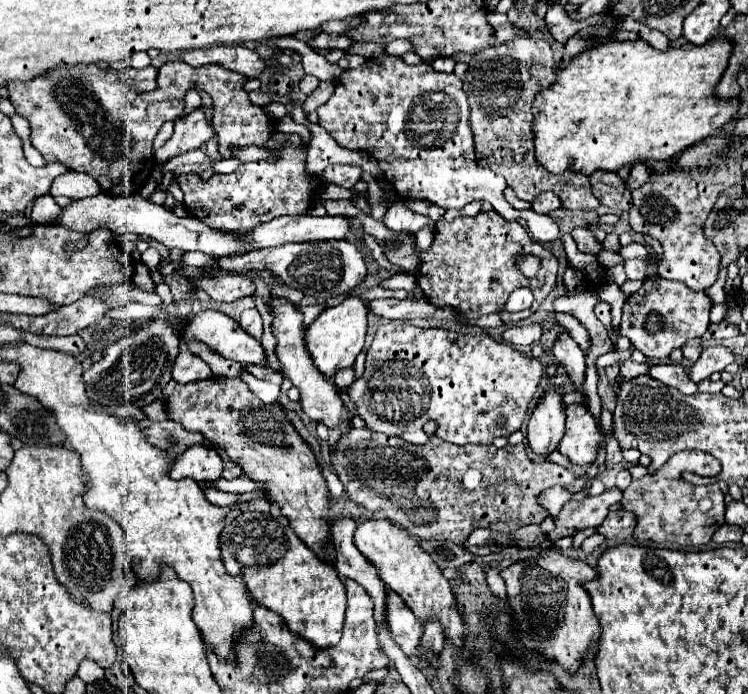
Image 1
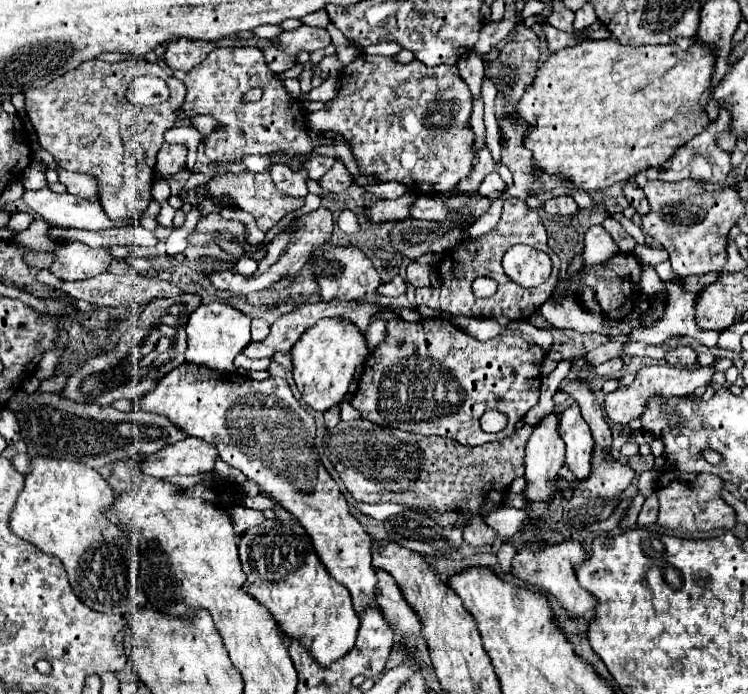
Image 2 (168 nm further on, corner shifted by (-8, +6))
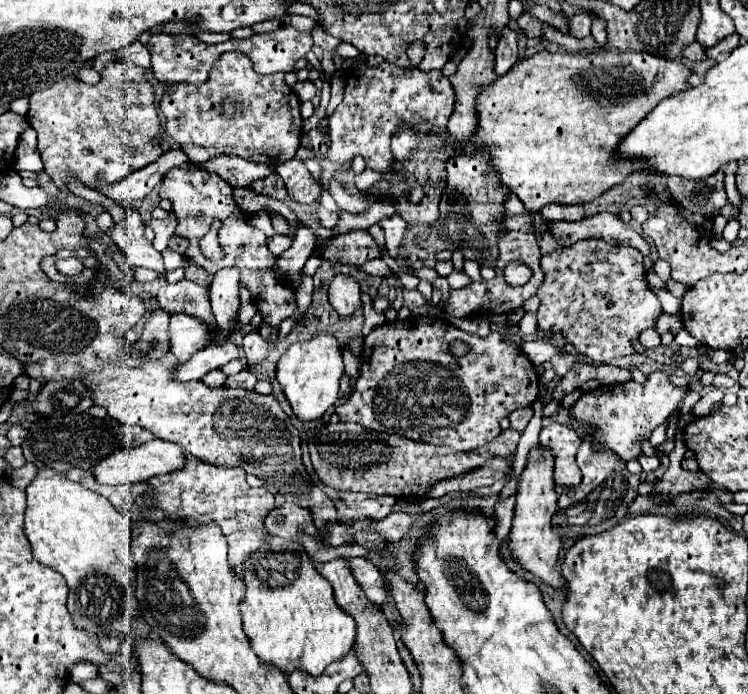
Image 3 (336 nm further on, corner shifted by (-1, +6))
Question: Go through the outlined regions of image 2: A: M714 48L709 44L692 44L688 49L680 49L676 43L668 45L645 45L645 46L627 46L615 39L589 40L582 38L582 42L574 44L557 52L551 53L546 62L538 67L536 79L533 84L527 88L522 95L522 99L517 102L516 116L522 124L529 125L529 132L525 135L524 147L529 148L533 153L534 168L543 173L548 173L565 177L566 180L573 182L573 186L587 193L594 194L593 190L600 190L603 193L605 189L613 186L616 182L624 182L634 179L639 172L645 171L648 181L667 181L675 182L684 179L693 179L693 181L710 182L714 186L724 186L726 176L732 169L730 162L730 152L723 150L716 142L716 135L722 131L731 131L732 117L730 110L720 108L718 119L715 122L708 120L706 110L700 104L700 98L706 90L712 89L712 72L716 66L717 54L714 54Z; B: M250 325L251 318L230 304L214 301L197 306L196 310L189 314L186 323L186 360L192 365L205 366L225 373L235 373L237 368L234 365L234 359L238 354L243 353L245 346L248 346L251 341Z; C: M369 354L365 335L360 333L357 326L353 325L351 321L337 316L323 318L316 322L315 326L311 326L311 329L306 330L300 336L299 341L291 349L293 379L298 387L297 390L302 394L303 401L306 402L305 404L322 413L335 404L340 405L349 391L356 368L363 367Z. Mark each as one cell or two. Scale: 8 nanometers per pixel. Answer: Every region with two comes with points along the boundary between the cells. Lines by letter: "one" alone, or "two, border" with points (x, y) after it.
A: two, border (710, 122), (705, 128), (680, 145), (662, 163), (644, 170)
B: one
C: one

